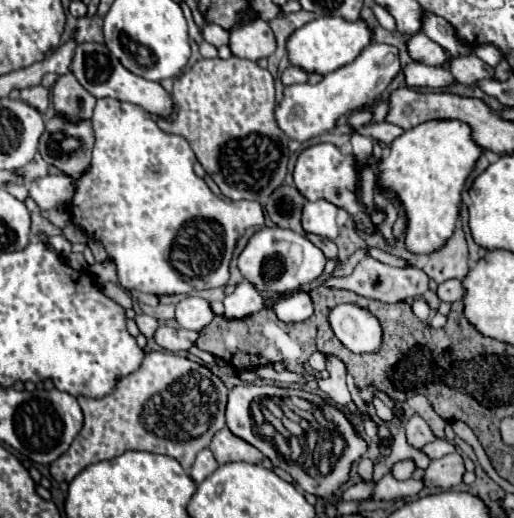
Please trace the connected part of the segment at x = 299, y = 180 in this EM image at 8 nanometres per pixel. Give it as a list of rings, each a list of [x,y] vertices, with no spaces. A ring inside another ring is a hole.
[[[317,143],[317,145],[311,145],[305,151],[301,151],[301,155],[295,163],[293,179],[295,179],[295,187],[307,201],[325,199],[325,201],[337,205],[339,209],[345,209],[349,213],[349,219],[355,223],[355,227],[359,231],[375,233],[377,227],[387,219],[387,213],[377,207],[371,213],[367,213],[365,205],[359,199],[361,169],[357,167],[357,159],[351,153],[349,155],[341,153],[333,143]]]

